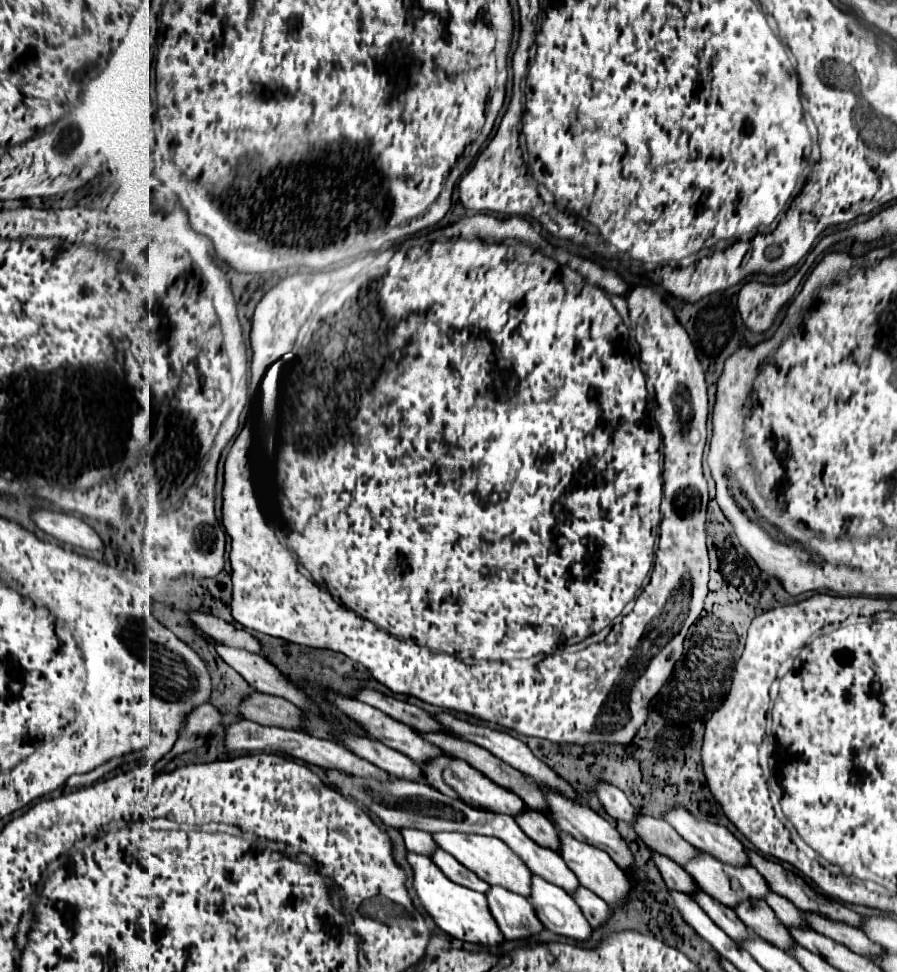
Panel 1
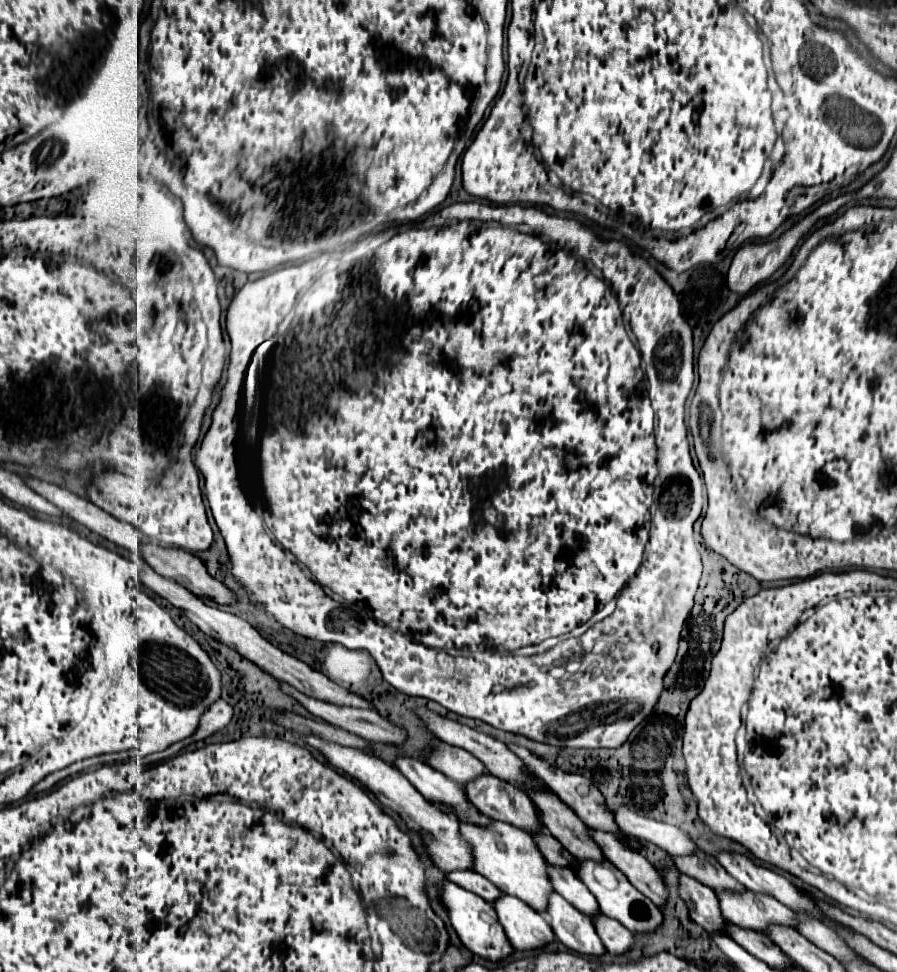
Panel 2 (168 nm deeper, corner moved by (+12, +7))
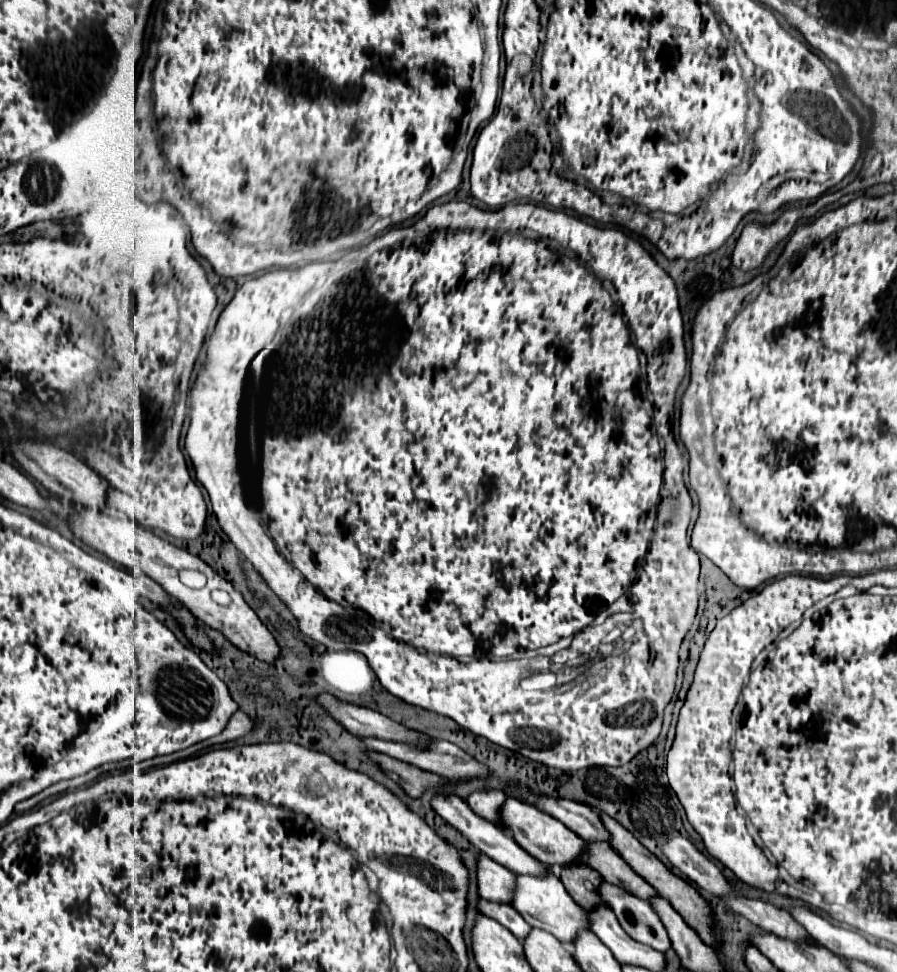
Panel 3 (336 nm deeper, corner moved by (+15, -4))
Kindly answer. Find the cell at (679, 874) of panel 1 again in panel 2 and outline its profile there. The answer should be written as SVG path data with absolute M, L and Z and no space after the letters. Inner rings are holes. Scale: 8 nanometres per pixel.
M680 876L678 880L678 894L684 900L684 904L690 910L690 918L700 924L704 930L710 932L722 932L724 920L720 916L720 906L716 904L716 894L712 888L700 884L698 880L692 880L688 876Z

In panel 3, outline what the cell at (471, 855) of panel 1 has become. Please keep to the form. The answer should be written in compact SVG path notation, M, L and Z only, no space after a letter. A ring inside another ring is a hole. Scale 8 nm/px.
M547 867L547 875L541 877L517 875L517 891L515 891L515 901L511 905L521 913L525 921L529 921L531 927L555 935L561 943L573 943L579 931L589 929L589 913L571 899L559 877L553 875L551 867Z

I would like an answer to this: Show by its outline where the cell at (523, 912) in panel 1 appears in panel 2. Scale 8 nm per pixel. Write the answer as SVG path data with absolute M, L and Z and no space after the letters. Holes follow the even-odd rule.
M502 894L492 902L492 906L498 914L498 922L502 924L510 944L516 950L542 948L554 940L552 928L548 926L544 916L516 896Z

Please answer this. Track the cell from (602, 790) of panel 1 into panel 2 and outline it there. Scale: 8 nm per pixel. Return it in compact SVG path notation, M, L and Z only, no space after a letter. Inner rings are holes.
M618 806L614 810L614 822L624 836L648 840L664 848L672 856L684 856L684 852L696 852L696 844L676 826L656 822L644 814L630 810L628 806Z

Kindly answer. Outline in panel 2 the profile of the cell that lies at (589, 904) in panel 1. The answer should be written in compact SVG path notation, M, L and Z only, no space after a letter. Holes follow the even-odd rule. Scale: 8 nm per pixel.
M596 914L596 916L592 916L592 922L594 922L594 928L596 928L600 940L604 942L604 946L610 954L622 954L622 952L630 950L630 946L634 944L632 932L628 928L624 928L618 920L608 918L604 914Z

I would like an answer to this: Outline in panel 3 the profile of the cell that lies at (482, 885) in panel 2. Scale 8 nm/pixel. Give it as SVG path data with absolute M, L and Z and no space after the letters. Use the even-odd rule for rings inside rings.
M479 899L479 911L483 915L499 921L503 927L507 927L519 939L525 939L531 933L531 925L511 905L503 905L503 903L493 903L493 901Z

